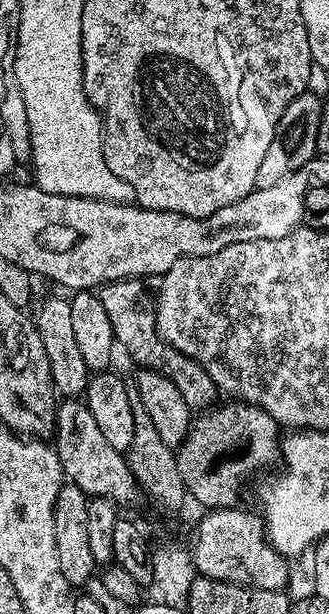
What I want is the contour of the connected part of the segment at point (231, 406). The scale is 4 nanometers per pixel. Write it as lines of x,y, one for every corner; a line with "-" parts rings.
229,399
226,402
194,416
187,439
175,450
186,494
205,505
206,510
234,508
238,504
241,481
247,480
256,469
267,468
269,461
276,462
279,457
277,421
271,419
267,411
246,401

